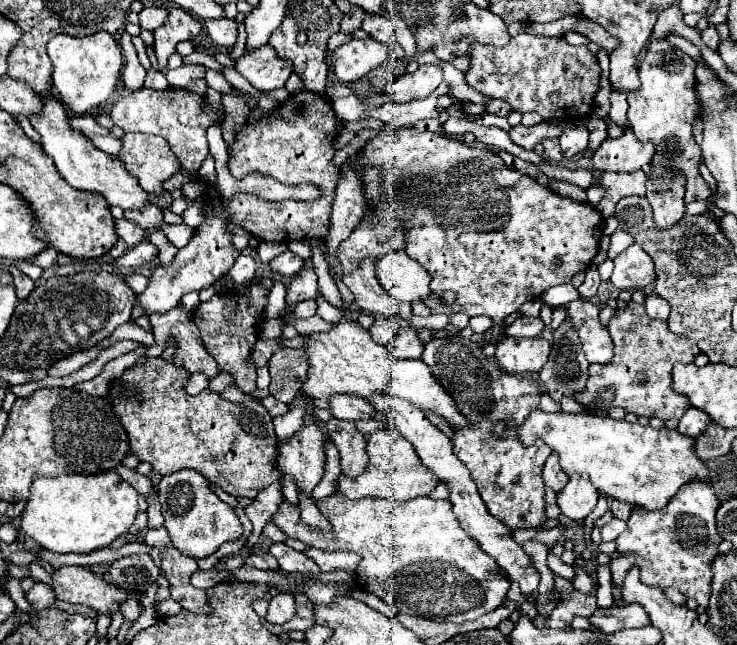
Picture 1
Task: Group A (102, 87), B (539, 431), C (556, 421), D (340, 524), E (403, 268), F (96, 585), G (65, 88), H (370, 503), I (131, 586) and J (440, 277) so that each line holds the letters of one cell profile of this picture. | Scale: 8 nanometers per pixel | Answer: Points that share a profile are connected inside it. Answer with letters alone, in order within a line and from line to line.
A G
B C
D H
E
F
I
J

